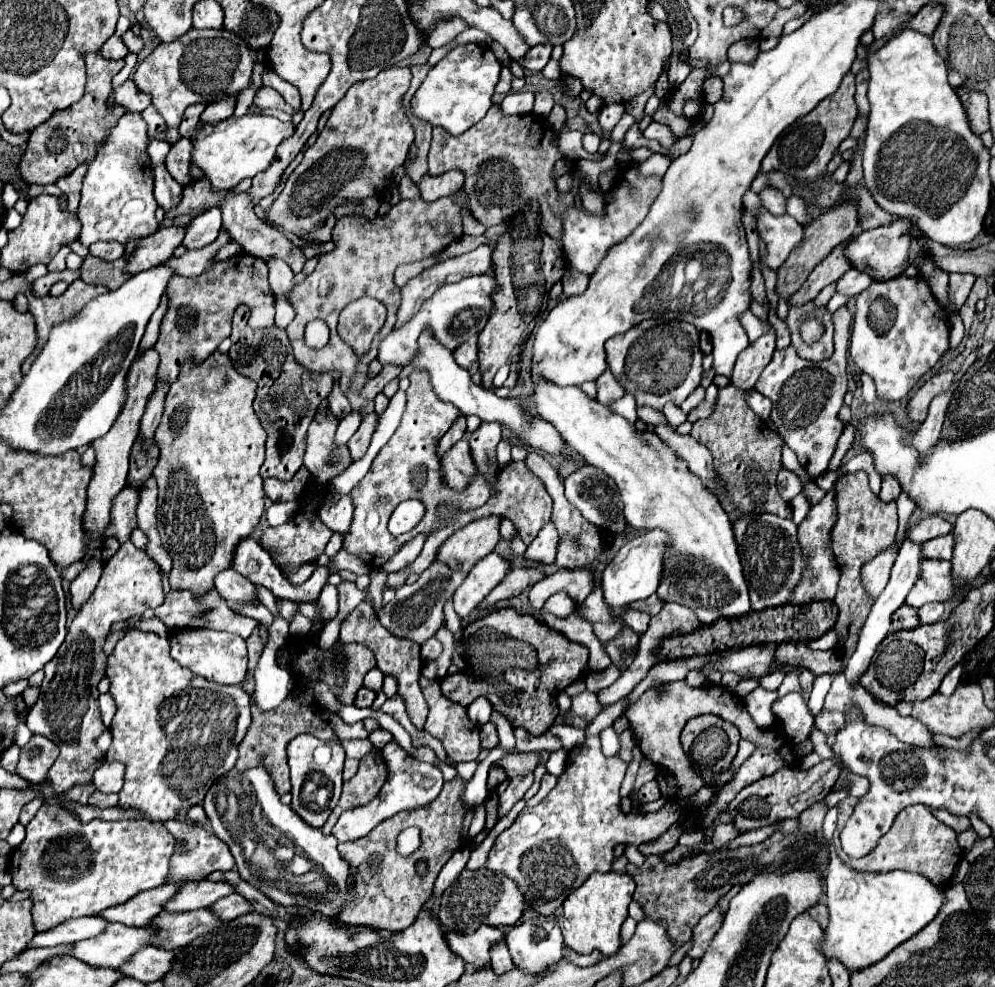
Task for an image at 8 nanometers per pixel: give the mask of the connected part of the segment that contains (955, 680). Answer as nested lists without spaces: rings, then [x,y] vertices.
[[[956,665],[949,673],[944,677],[938,691],[945,696],[949,696],[956,689],[956,685],[959,684],[963,675],[963,665]]]

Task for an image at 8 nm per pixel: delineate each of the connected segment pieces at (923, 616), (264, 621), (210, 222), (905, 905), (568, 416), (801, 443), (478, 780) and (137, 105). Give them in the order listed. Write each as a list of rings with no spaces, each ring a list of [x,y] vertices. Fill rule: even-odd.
[[[925,603],[917,611],[919,615],[919,625],[931,625],[937,623],[945,617],[945,605],[943,603]]]
[[[227,601],[227,605],[233,611],[259,621],[259,623],[266,628],[269,628],[274,621],[274,617],[271,612],[262,604],[259,606],[253,606],[250,604],[239,604],[236,601]]]
[[[213,207],[195,217],[195,221],[187,227],[181,245],[187,249],[203,249],[217,239],[219,229],[221,229],[221,209]]]
[[[837,807],[831,808],[824,819],[823,834],[829,843],[829,865],[827,879],[825,879],[826,905],[829,910],[829,923],[825,929],[825,941],[821,943],[821,953],[825,959],[835,959],[847,967],[847,971],[861,971],[865,967],[871,967],[873,963],[881,961],[887,953],[891,953],[897,945],[911,939],[915,933],[919,933],[937,913],[943,905],[947,885],[935,885],[929,879],[925,879],[919,873],[907,873],[907,871],[891,871],[891,873],[859,873],[847,867],[837,859],[833,845],[833,833],[838,817]]]
[[[541,381],[529,397],[539,415],[561,433],[569,447],[573,447],[589,465],[601,467],[609,477],[617,481],[625,505],[625,517],[631,527],[665,529],[669,533],[669,555],[665,555],[665,575],[661,575],[661,583],[657,589],[657,597],[663,603],[669,601],[689,605],[703,625],[711,625],[719,617],[731,619],[747,615],[751,611],[749,591],[743,577],[741,559],[737,557],[737,543],[727,513],[721,509],[717,497],[705,489],[701,479],[697,479],[697,475],[689,471],[687,463],[679,459],[677,453],[669,449],[657,433],[637,431],[633,423],[629,423],[625,417],[611,413],[605,405],[589,399],[579,387],[557,387],[549,381]]]
[[[839,307],[833,313],[833,327],[835,327],[835,353],[819,363],[805,361],[797,355],[795,347],[775,351],[771,363],[761,373],[755,389],[773,401],[771,419],[779,427],[781,439],[797,453],[801,467],[809,481],[817,479],[829,465],[837,439],[843,433],[845,425],[837,417],[843,397],[847,393],[847,345],[849,345],[849,331],[851,331],[851,313],[847,307]]]
[[[501,747],[493,749],[493,751],[489,753],[489,757],[483,759],[483,761],[477,765],[475,775],[471,777],[471,781],[465,785],[465,789],[463,789],[463,793],[461,793],[461,801],[463,801],[465,805],[469,805],[469,807],[481,805],[481,803],[485,801],[485,797],[487,797],[487,775],[489,775],[489,767],[491,767],[499,757],[518,753],[519,751],[516,748],[510,751],[501,749]]]
[[[129,77],[123,85],[115,89],[115,99],[119,105],[125,107],[125,111],[137,111],[141,113],[145,107],[151,105],[149,95],[143,95],[143,91],[137,91],[137,85],[133,77]]]

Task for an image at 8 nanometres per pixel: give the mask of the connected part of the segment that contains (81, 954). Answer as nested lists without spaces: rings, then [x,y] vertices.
[[[109,923],[101,935],[75,943],[69,955],[81,959],[89,967],[119,967],[135,951],[145,947],[153,935],[155,931],[149,927],[125,927],[121,923]]]

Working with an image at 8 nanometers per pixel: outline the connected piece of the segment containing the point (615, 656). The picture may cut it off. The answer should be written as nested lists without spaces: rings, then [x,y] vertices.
[[[623,627],[621,635],[617,635],[617,639],[605,645],[605,651],[609,653],[613,665],[617,665],[619,669],[627,669],[635,655],[633,649],[637,647],[637,643],[639,643],[639,635],[631,627]]]

